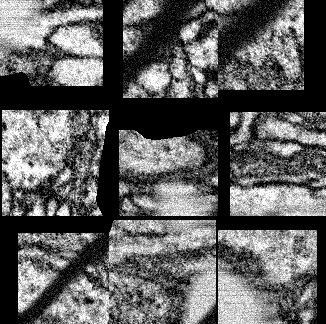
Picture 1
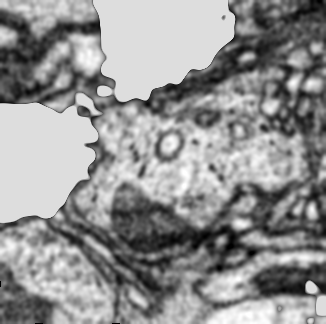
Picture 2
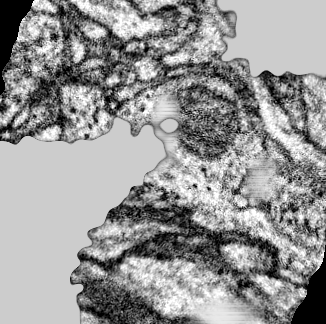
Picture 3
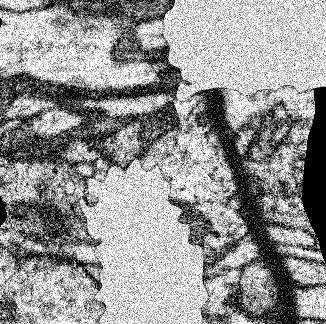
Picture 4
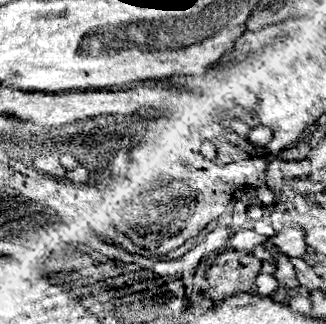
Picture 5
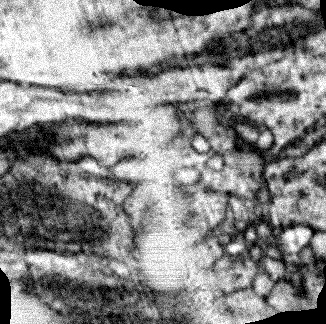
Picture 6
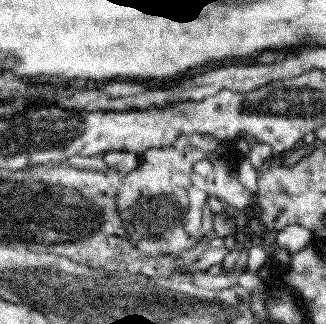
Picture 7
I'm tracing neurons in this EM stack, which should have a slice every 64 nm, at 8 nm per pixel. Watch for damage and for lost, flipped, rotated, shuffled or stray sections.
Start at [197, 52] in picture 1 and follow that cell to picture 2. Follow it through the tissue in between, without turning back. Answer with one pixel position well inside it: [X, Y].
[312, 87]

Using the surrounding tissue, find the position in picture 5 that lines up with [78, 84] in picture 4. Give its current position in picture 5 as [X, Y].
[34, 83]

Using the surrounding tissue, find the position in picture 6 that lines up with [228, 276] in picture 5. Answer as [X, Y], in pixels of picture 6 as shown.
[236, 276]

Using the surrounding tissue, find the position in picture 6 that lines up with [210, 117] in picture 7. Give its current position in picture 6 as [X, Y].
[222, 119]

